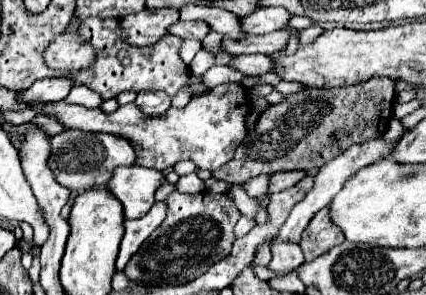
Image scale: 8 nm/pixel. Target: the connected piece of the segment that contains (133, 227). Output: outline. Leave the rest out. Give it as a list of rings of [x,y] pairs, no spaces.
[[[156,202],[146,216],[136,218],[136,220],[126,220],[126,234],[124,234],[122,244],[120,244],[116,270],[120,270],[120,272],[124,270],[128,260],[138,252],[140,244],[162,224],[164,218],[166,218],[166,204]]]

